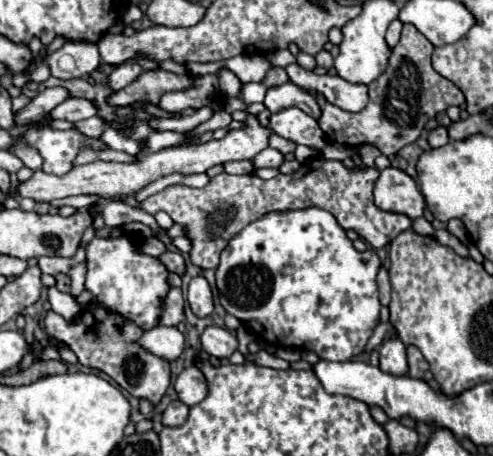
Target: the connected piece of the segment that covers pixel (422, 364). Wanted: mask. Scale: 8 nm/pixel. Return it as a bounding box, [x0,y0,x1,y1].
[408,346,428,378]

